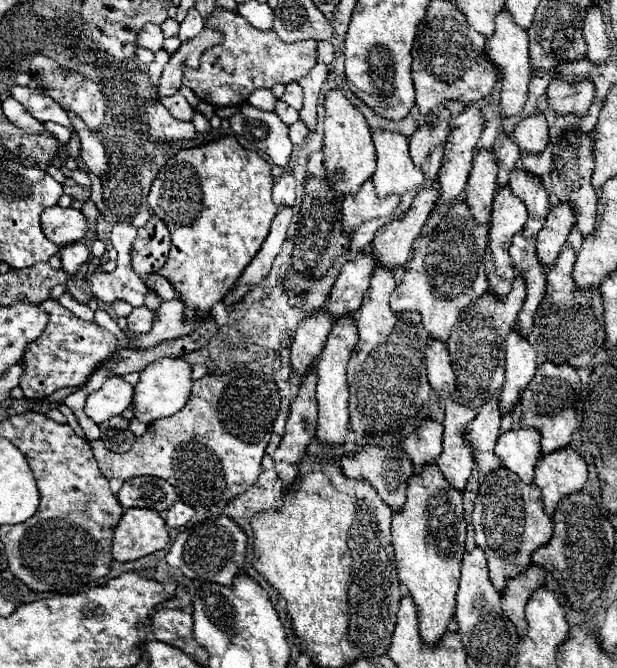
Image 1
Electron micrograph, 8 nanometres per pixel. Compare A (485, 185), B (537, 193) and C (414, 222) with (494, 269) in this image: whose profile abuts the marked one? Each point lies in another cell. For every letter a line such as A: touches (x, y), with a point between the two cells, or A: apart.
A: touches (492, 205)
B: touches (523, 203)
C: apart

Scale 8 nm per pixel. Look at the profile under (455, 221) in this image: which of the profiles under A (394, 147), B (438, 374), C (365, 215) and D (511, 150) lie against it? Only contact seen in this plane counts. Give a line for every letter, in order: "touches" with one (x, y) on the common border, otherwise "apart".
A: apart
B: touches (438, 340)
C: apart
D: apart

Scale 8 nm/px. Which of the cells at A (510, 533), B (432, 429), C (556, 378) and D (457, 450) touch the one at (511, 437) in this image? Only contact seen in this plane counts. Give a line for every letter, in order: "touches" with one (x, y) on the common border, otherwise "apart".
A: touches (517, 475)
B: apart
C: touches (533, 428)
D: apart

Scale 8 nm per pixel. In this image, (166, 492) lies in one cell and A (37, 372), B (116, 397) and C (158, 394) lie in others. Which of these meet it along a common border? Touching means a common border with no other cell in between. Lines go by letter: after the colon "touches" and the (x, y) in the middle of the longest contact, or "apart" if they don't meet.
A: apart
B: apart
C: apart

